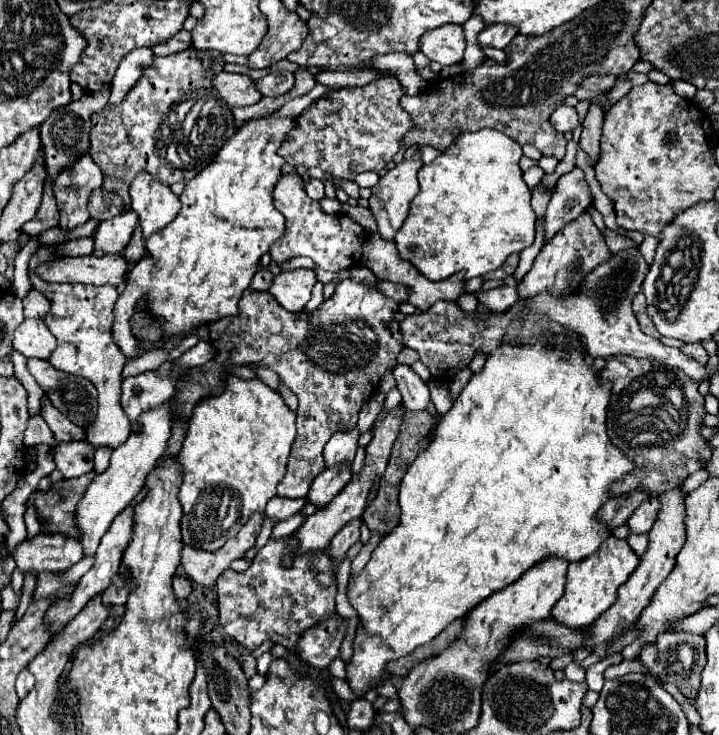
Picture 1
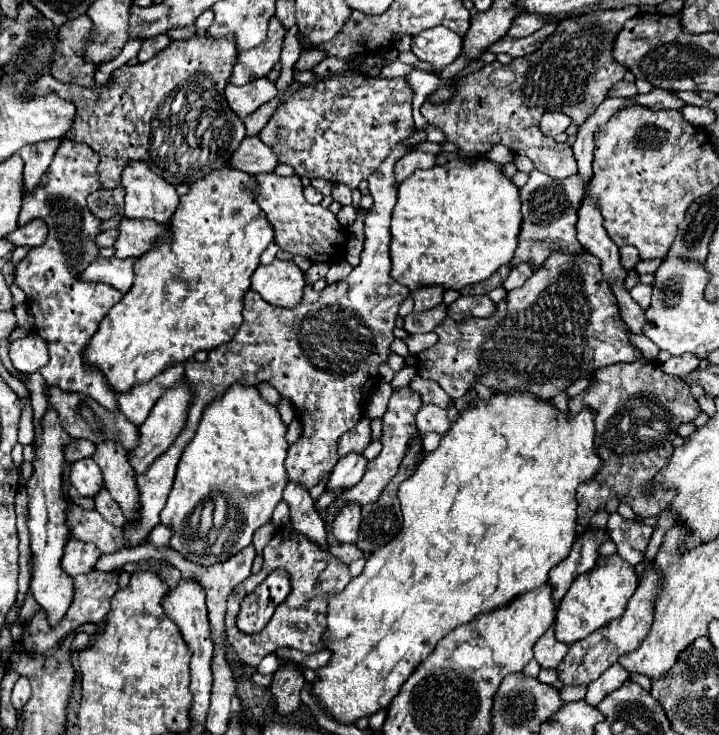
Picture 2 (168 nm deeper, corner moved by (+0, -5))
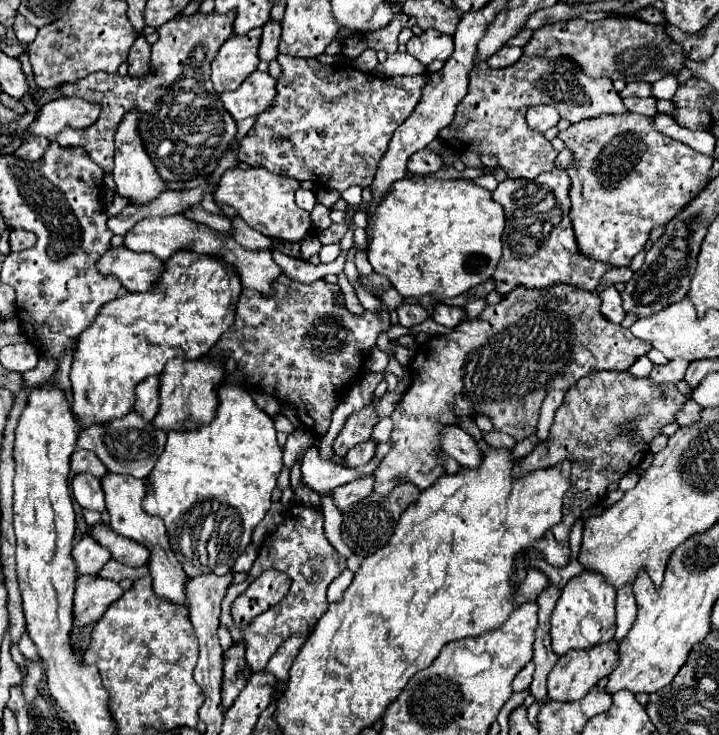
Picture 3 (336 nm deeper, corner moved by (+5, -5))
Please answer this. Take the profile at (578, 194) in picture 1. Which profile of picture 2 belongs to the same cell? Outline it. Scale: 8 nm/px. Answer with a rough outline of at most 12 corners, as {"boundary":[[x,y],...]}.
{"boundary":[[530,264],[512,268],[504,290],[514,290],[532,276]]}

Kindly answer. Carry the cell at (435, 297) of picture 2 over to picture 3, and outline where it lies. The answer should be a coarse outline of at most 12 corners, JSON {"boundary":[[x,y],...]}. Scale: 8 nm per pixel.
{"boundary":[[421,304],[397,308],[399,324],[411,328],[427,320]]}

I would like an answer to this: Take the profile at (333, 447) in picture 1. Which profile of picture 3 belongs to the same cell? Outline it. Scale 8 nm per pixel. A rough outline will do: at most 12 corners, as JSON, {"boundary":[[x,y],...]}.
{"boundary":[[373,406],[351,414],[333,450],[345,456],[371,438],[377,424]]}

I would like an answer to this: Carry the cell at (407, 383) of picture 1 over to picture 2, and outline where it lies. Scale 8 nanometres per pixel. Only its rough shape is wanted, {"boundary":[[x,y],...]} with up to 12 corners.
{"boundary":[[422,406],[416,416],[420,434],[444,436],[452,428],[446,410]]}

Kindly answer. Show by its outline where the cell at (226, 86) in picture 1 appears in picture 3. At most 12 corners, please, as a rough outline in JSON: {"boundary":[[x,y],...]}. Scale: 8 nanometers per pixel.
{"boundary":[[253,72],[237,90],[223,92],[239,122],[261,114],[275,98],[275,78]]}

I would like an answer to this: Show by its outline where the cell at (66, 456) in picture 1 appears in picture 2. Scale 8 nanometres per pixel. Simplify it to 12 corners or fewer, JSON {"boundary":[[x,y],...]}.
{"boundary":[[92,458],[70,466],[72,486],[86,498],[102,490],[102,472]]}

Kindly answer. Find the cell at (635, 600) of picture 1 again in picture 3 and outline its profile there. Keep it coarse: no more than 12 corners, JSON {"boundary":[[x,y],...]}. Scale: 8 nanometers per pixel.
{"boundary":[[619,640],[563,654],[547,694],[581,700],[619,664]]}

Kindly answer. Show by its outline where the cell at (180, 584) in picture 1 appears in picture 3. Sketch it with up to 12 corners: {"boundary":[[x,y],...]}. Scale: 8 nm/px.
{"boundary":[[117,560],[101,568],[99,576],[109,580],[139,580],[149,576],[147,566],[131,568]]}

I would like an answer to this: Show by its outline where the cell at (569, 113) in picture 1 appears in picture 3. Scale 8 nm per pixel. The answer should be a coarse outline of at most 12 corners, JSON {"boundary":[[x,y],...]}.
{"boundary":[[531,106],[527,124],[537,132],[557,126],[559,112],[551,106]]}

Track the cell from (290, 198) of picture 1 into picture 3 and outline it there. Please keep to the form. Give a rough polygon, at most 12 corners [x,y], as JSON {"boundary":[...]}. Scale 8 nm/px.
{"boundary":[[265,168],[223,174],[217,204],[261,234],[301,242],[313,232],[297,180]]}

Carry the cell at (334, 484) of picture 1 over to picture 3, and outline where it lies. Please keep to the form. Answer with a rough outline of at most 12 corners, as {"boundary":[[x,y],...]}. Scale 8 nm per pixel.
{"boundary":[[375,442],[355,446],[343,466],[359,468],[375,456]]}

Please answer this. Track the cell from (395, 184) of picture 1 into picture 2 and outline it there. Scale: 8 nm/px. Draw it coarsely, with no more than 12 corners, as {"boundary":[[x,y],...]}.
{"boundary":[[420,150],[396,162],[396,180],[436,166],[436,156]]}

